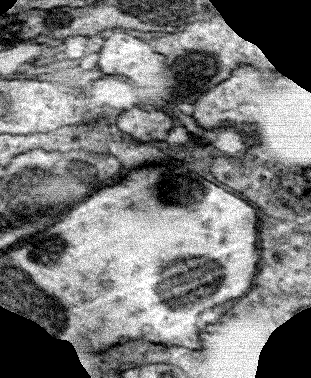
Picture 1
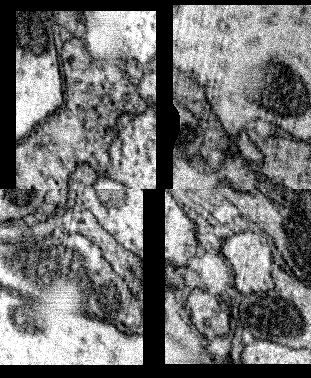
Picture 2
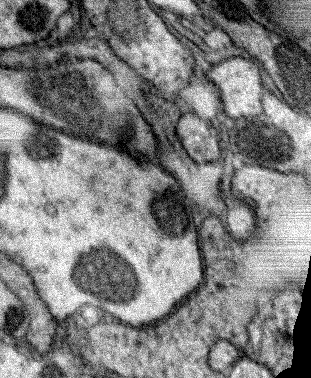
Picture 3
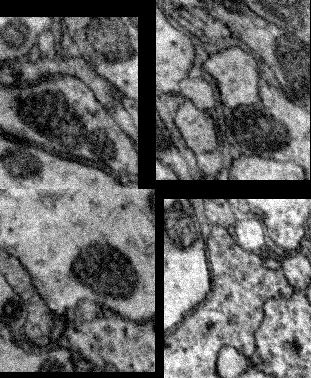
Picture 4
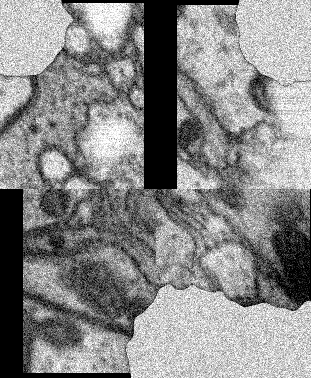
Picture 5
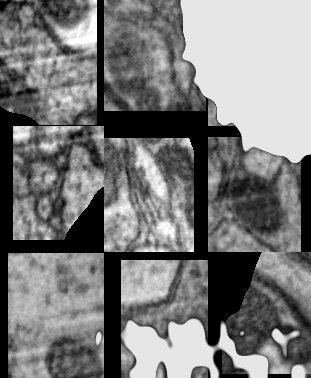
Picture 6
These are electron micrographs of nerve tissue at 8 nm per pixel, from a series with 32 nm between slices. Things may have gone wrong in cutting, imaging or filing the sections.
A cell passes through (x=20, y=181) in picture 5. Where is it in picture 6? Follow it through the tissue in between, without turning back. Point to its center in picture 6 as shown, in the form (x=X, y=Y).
(x=68, y=85)

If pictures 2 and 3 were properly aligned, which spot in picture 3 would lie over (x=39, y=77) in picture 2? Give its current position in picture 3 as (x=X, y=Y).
(x=179, y=255)

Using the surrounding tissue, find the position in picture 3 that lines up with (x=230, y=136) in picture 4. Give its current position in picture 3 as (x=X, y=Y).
(x=231, y=145)

